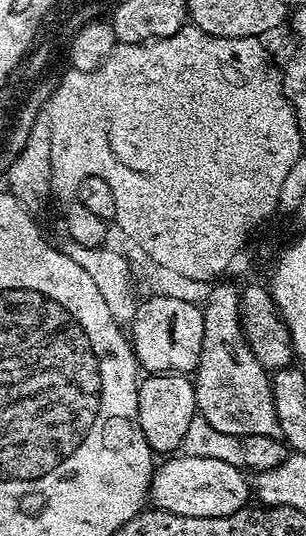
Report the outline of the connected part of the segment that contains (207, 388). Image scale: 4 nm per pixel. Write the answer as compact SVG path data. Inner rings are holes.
M233 285L212 286L213 294L209 302L204 302L205 325L215 325L217 341L209 353L209 343L203 343L201 361L195 370L197 403L202 418L206 417L212 428L232 437L246 438L251 435L271 435L281 437L281 420L276 411L273 398L273 382L270 374L255 357L249 340L245 337L243 324L243 301L239 289ZM225 415L231 415L235 421L223 421Z

